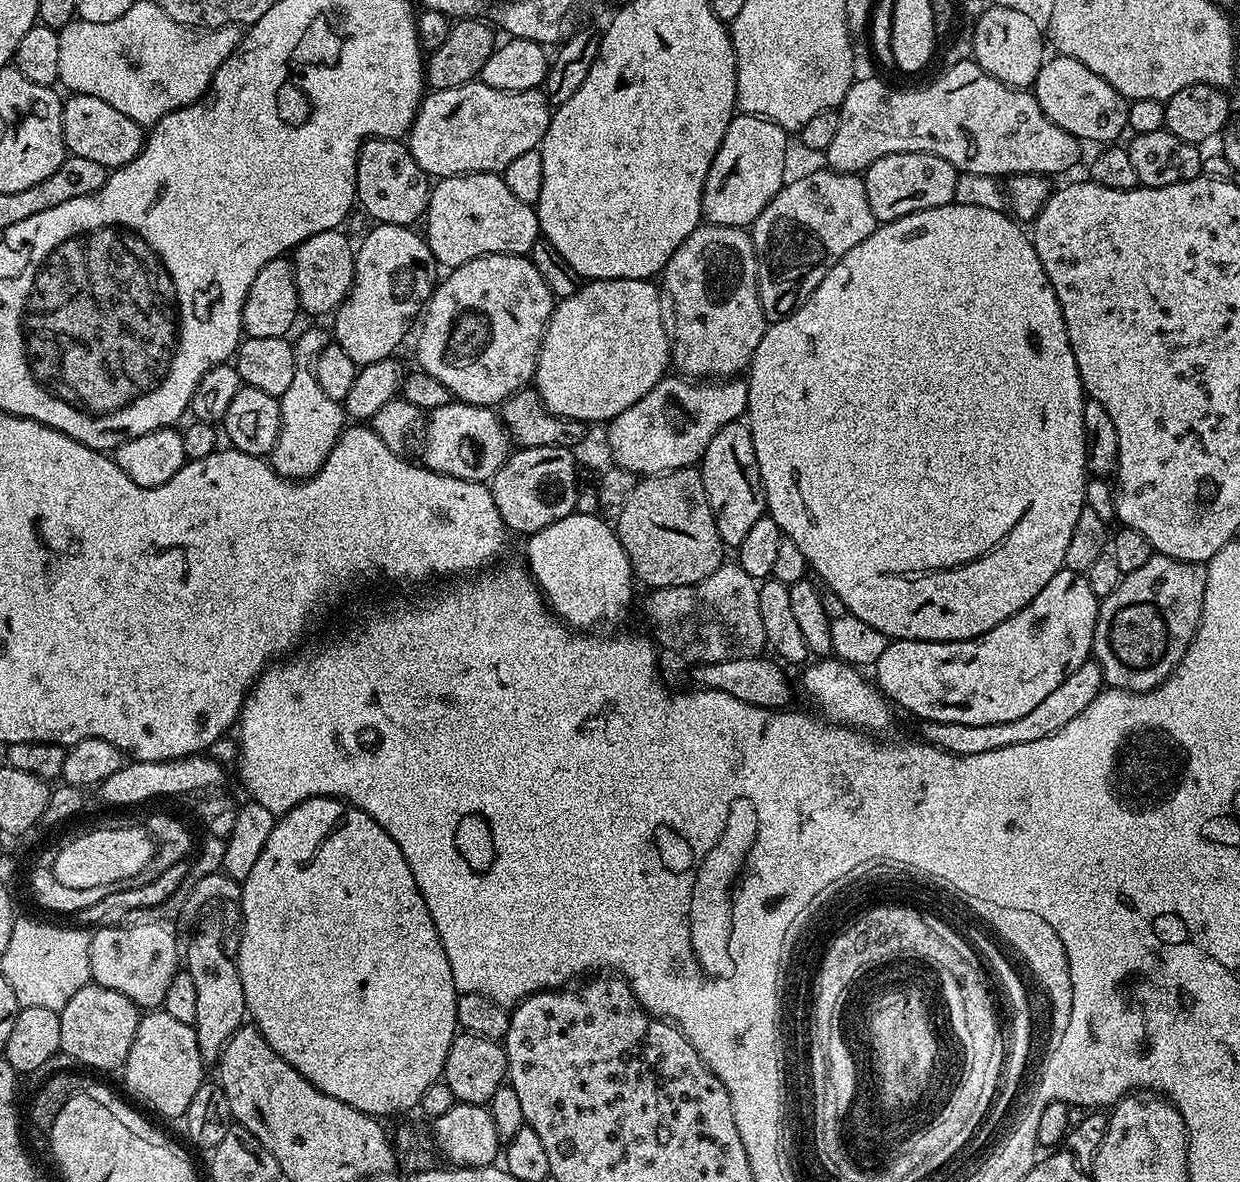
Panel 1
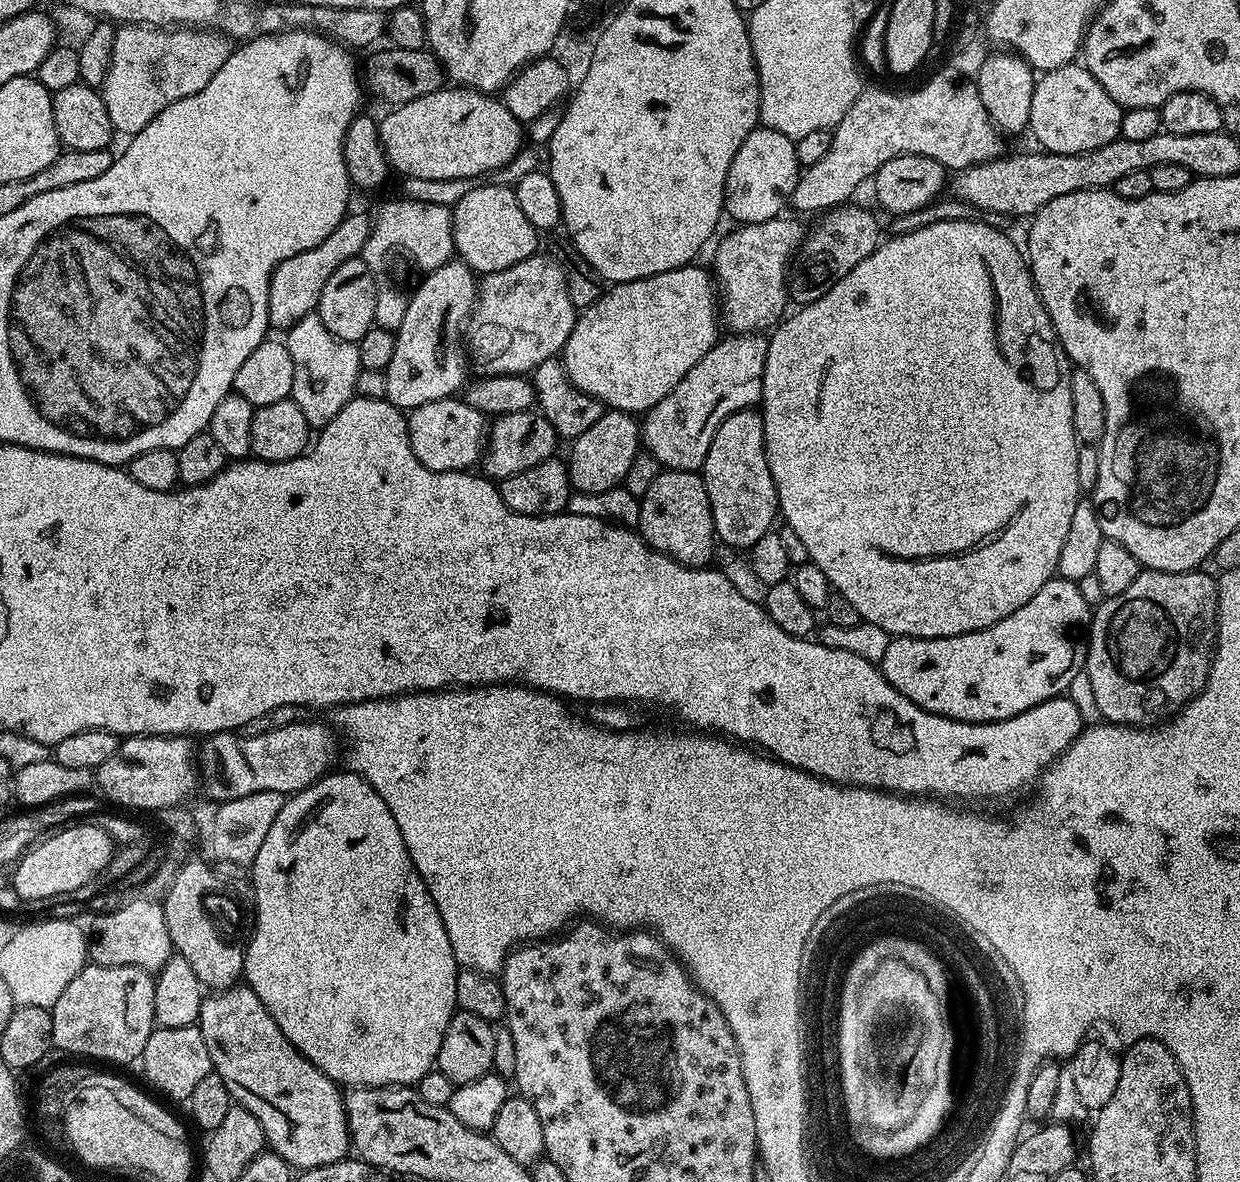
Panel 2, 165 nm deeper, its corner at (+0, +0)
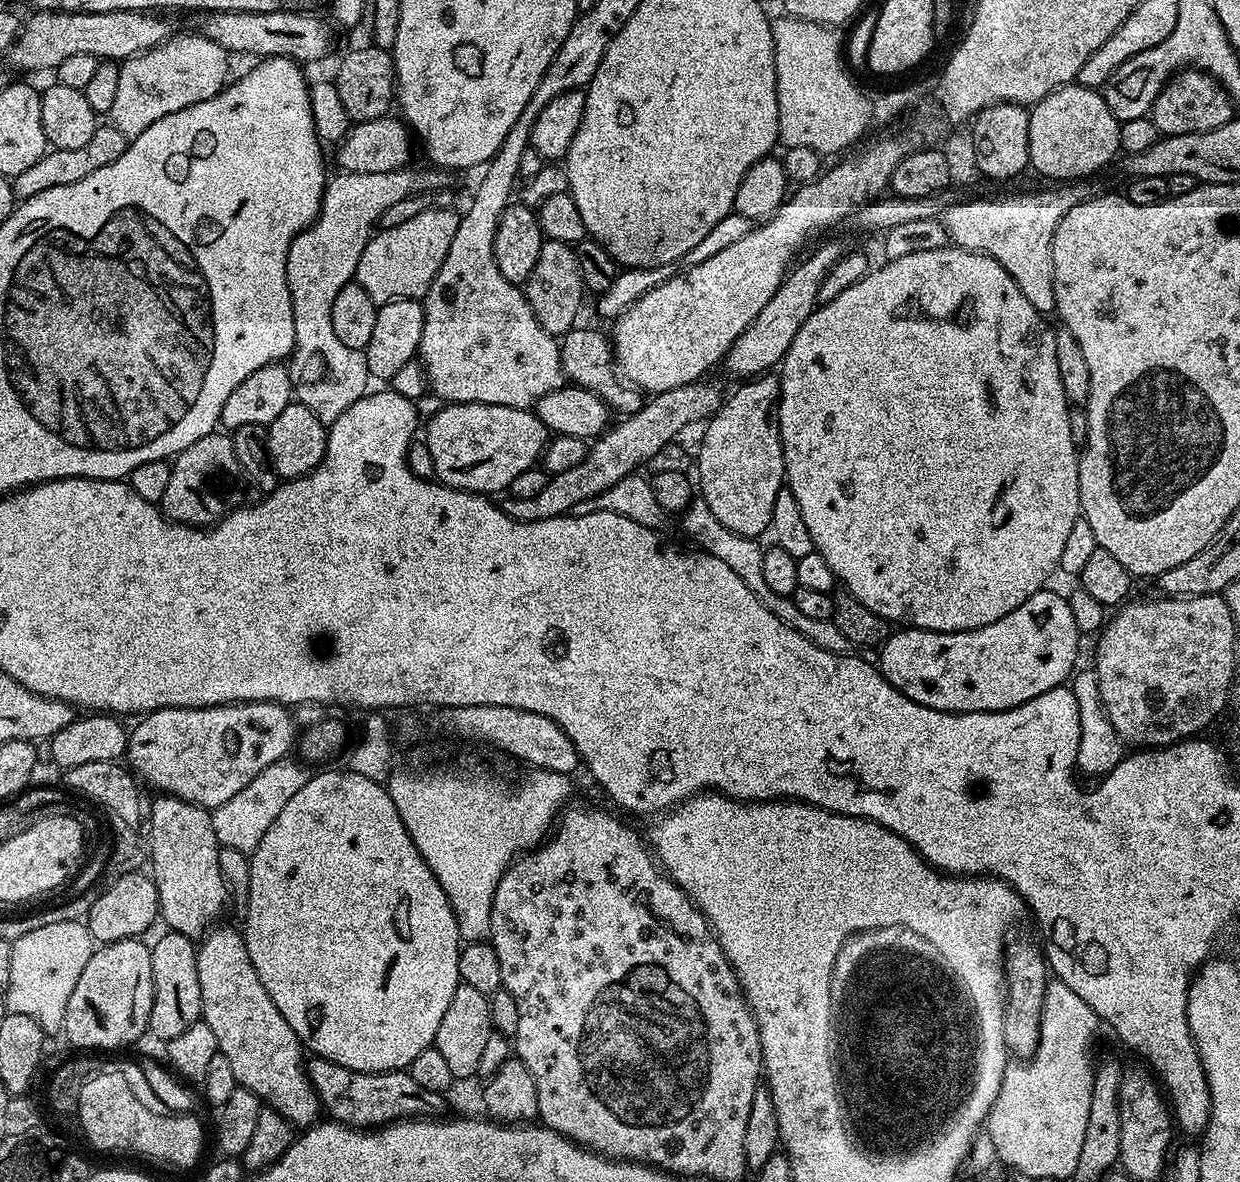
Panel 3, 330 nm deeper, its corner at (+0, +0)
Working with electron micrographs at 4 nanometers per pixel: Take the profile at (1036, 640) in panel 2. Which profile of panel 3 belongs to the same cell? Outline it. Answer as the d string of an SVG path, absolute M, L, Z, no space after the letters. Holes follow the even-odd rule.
M1048 591L1035 592L1018 610L1010 610L1006 618L974 630L931 632L925 628L901 627L879 649L879 670L906 698L939 712L1001 712L1030 702L1030 698L1038 698L1046 690L1061 687L1073 675L1082 640L1082 633L1074 626L1067 595Z

